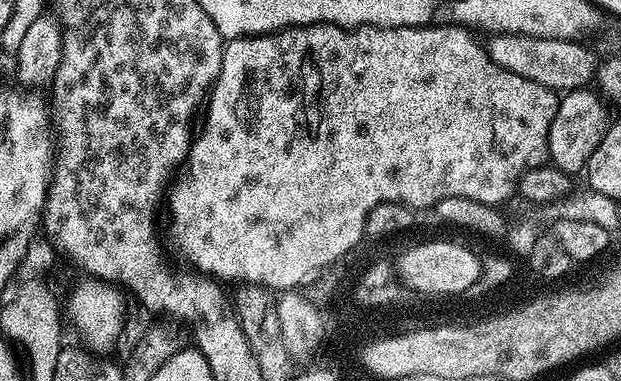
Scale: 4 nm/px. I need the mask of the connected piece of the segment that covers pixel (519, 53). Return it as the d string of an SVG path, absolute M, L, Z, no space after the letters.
M497 32L488 35L485 47L489 58L497 66L509 70L513 74L521 74L521 78L529 78L541 86L550 88L556 94L566 94L576 88L588 87L596 79L597 57L583 44L578 44L578 39L558 40L557 38L541 38L540 36L522 36L512 32Z

